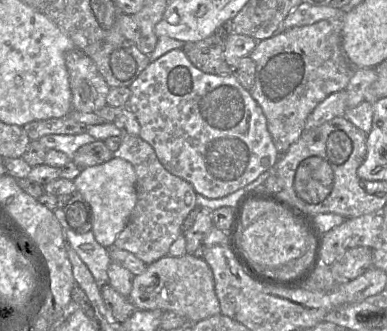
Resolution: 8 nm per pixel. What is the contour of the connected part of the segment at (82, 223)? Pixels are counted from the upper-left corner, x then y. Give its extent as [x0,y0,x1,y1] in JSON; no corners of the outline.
[53,193,93,234]

